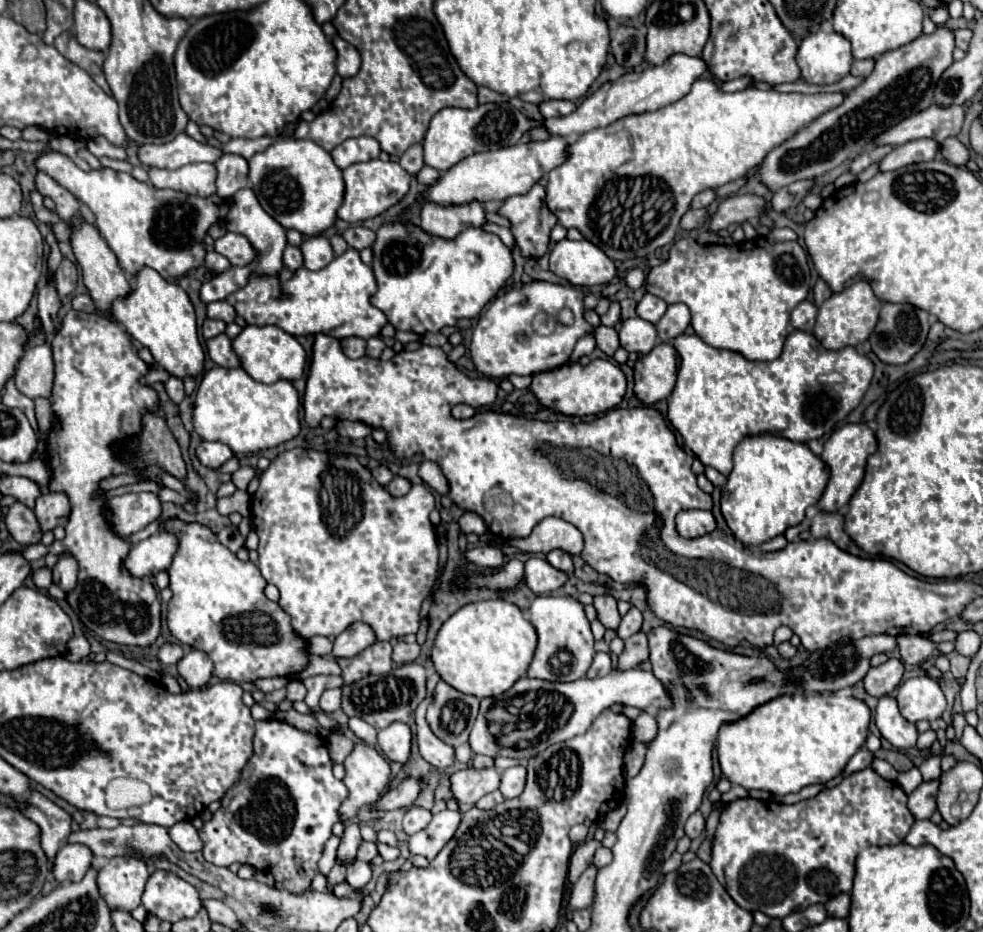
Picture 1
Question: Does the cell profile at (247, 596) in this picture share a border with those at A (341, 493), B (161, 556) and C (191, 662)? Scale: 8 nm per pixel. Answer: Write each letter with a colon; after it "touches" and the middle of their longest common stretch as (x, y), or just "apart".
A: touches (290, 622)
B: touches (176, 547)
C: touches (208, 656)

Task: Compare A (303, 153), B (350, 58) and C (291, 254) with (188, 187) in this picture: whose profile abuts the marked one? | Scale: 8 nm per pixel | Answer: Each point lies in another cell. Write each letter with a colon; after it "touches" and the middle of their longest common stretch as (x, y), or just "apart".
A: apart
B: apart
C: apart

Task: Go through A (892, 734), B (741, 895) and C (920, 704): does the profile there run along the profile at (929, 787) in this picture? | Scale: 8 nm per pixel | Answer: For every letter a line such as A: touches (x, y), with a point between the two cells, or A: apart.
A: apart
B: touches (909, 808)
C: apart

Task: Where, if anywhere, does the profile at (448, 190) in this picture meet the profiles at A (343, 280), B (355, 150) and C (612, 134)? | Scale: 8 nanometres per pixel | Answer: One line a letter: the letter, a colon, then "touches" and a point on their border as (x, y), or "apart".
A: apart
B: apart
C: touches (562, 161)

